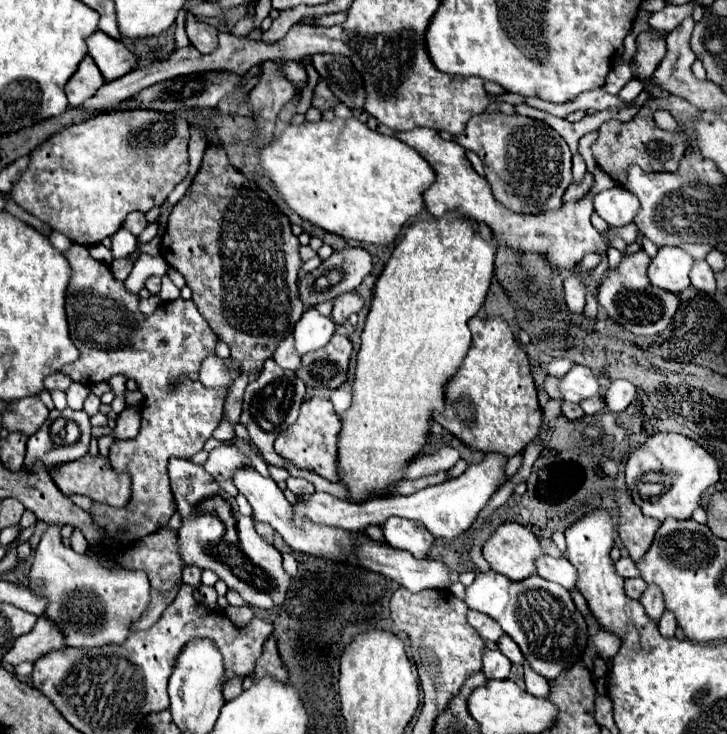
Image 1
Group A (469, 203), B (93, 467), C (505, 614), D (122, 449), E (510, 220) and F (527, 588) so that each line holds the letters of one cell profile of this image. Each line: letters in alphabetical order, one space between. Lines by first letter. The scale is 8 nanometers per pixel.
A E
B
C F
D

